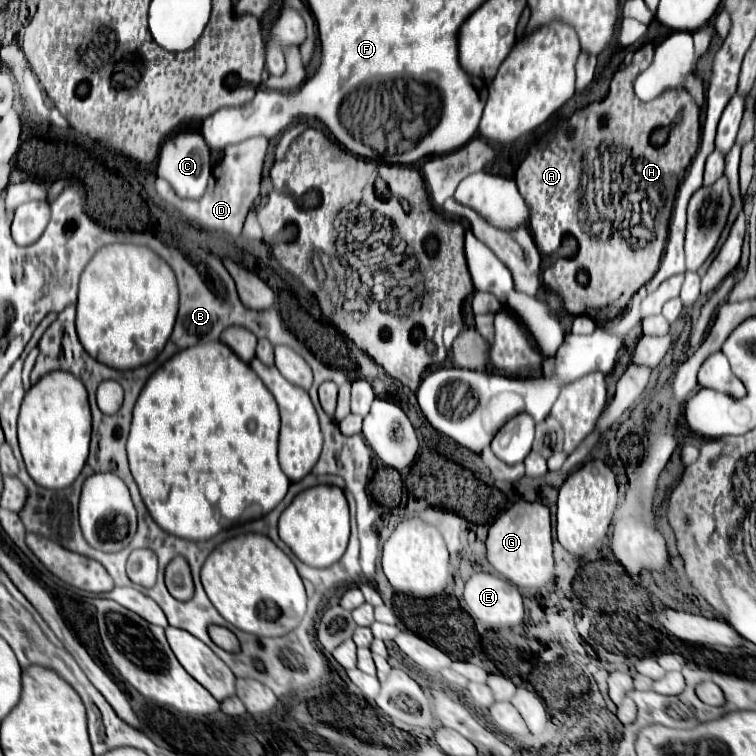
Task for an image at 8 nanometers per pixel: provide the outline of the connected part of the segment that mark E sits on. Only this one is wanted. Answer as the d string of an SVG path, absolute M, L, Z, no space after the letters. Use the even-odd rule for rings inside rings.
M476 573L466 581L464 609L474 621L502 627L516 627L524 619L520 591L492 573Z

